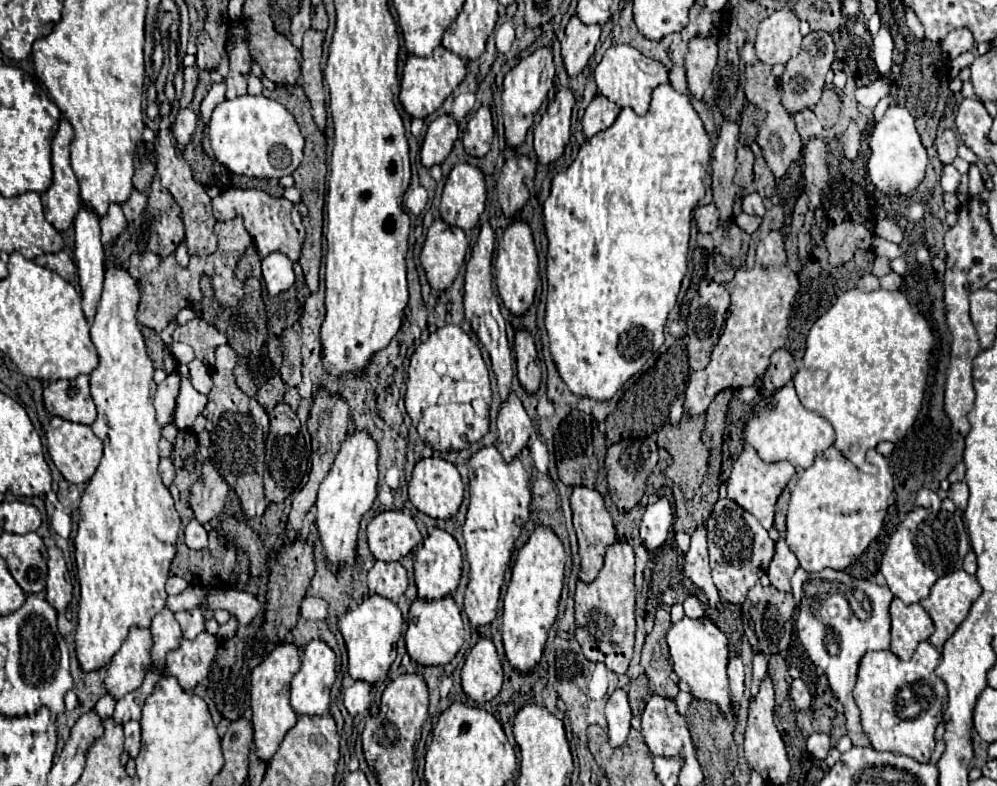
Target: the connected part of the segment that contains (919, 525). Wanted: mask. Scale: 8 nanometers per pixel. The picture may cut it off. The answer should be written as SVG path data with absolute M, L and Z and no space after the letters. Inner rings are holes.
M924 507L912 509L890 537L888 549L880 561L880 573L886 577L890 591L906 605L918 603L928 597L930 587L944 575L960 571L964 555L970 551L966 525L958 513L940 511L934 515Z

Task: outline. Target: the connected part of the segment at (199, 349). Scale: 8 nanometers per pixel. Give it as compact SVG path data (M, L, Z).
M190 319L186 325L178 327L174 331L174 341L188 343L194 349L196 357L210 367L214 363L216 347L226 345L226 337L202 319Z

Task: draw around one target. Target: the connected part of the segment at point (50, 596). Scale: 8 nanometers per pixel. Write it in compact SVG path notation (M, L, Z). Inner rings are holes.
M52 545L46 549L46 561L48 561L48 585L46 585L46 599L48 603L58 611L64 613L66 605L72 599L72 583L62 551Z

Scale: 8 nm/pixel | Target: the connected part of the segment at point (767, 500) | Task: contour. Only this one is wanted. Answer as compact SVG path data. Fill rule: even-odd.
M744 447L744 451L740 453L740 457L736 459L734 467L732 467L732 475L728 479L728 497L738 505L744 507L744 511L752 513L760 525L764 529L772 529L774 527L774 505L778 495L782 493L782 489L786 487L786 483L790 481L790 477L796 473L796 467L788 461L780 461L780 463L764 463L756 451L752 451L752 447Z

